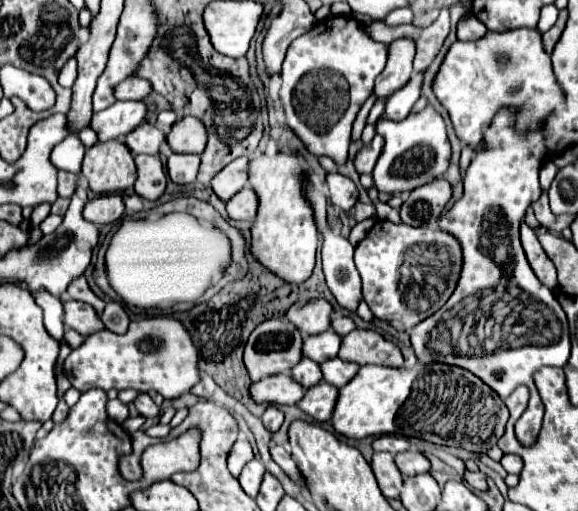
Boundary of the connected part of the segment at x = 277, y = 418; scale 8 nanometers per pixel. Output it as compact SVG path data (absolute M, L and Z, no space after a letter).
M269 407L269 409L263 413L261 419L263 419L263 425L265 425L265 429L267 429L269 433L277 433L279 427L281 427L281 423L283 423L283 413L277 411L275 407Z

